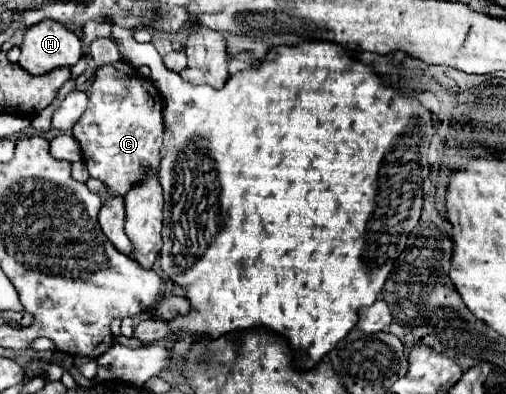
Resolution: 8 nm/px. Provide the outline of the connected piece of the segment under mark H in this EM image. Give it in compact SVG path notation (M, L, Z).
M42 20L26 30L18 64L30 74L46 74L60 66L74 66L82 54L80 38L56 20Z

